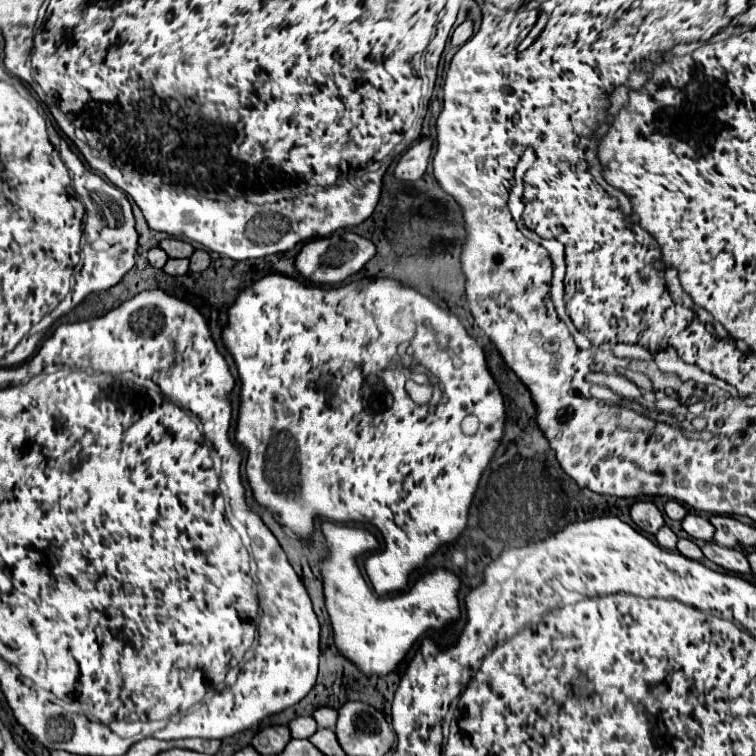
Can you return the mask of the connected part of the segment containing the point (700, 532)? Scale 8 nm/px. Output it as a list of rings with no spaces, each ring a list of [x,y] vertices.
[[[687,514],[683,520],[681,520],[681,526],[683,530],[691,536],[691,538],[697,538],[697,540],[713,540],[713,534],[715,534],[715,528],[713,524],[709,524],[709,520],[705,516],[697,516],[697,514]]]

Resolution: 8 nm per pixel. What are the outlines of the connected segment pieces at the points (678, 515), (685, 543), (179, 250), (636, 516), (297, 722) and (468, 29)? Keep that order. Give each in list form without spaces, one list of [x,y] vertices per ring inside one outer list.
[[[669,500],[665,504],[665,516],[669,516],[671,520],[681,520],[685,514],[687,514],[687,510],[683,508],[683,504],[679,504],[675,500]]]
[[[681,538],[681,540],[677,542],[677,550],[679,550],[685,558],[691,558],[691,560],[701,560],[701,558],[703,558],[701,548],[699,548],[693,540],[689,540],[689,538]]]
[[[165,238],[159,242],[161,250],[167,252],[169,258],[189,258],[193,254],[193,246],[185,240],[177,240],[177,238]]]
[[[639,500],[631,506],[631,518],[635,526],[639,526],[643,532],[649,532],[649,534],[655,534],[663,526],[663,514],[653,502],[647,502],[647,500]]]
[[[311,716],[307,718],[293,718],[289,722],[289,732],[291,732],[291,738],[309,738],[313,736],[313,732],[317,730],[317,724]]]
[[[465,20],[463,24],[459,24],[453,32],[453,38],[451,38],[451,44],[453,46],[463,46],[469,38],[473,36],[473,22],[471,20]]]

